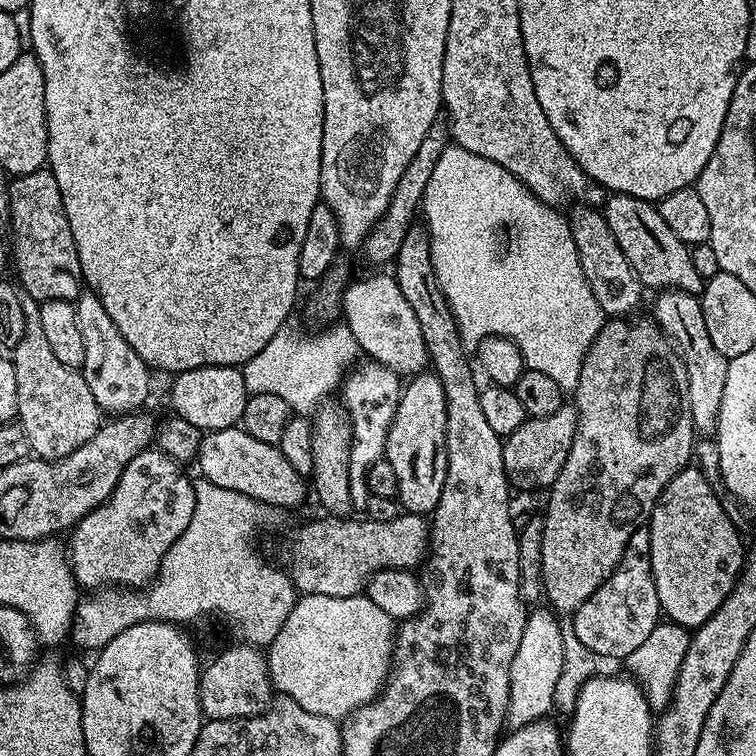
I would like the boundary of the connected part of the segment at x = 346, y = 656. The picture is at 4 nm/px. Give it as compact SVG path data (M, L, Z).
M326 594L301 595L274 642L267 645L268 673L273 689L279 695L289 696L302 706L302 710L310 710L310 714L322 714L339 721L379 696L392 667L393 643L394 621L386 610L374 606L367 594L350 598L330 598Z

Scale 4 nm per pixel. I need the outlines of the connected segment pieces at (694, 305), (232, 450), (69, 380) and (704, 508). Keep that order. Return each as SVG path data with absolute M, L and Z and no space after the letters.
M664 290L657 296L660 297L656 300L654 319L659 324L661 332L669 341L674 342L686 366L688 401L696 431L700 434L715 433L718 410L722 406L722 390L726 387L729 357L718 354L714 342L710 342L710 334L706 334L706 318L702 318L699 295Z
M240 426L207 433L196 451L194 464L200 467L199 475L214 486L246 494L246 498L270 504L277 510L296 508L304 500L305 477L300 476L290 462L286 462L277 445L250 438L250 434L246 434Z
M27 294L21 295L20 301L26 330L22 342L10 352L14 374L18 378L18 423L26 430L32 452L39 459L61 460L94 438L102 423L102 409L98 402L94 402L94 394L90 394L90 386L86 386L83 371L62 366L50 350L42 330L38 301Z
M683 468L662 490L646 524L661 613L687 630L700 628L712 617L744 569L746 544L740 541L741 529L726 514L721 493L716 491L699 468Z

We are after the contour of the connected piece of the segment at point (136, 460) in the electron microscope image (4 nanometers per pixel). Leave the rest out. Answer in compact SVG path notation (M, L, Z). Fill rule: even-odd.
M155 446L130 458L108 501L99 504L71 529L72 573L81 589L119 586L125 590L140 590L156 579L166 550L178 542L194 515L196 486L191 479L188 481L184 472L187 471L181 465Z

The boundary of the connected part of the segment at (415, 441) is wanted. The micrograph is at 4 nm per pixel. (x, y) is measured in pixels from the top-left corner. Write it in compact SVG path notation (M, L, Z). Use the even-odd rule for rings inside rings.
M425 370L413 376L403 385L393 424L389 426L385 440L383 459L390 462L398 477L396 496L398 503L408 514L431 514L442 498L442 486L446 486L446 394L444 383L436 373Z

